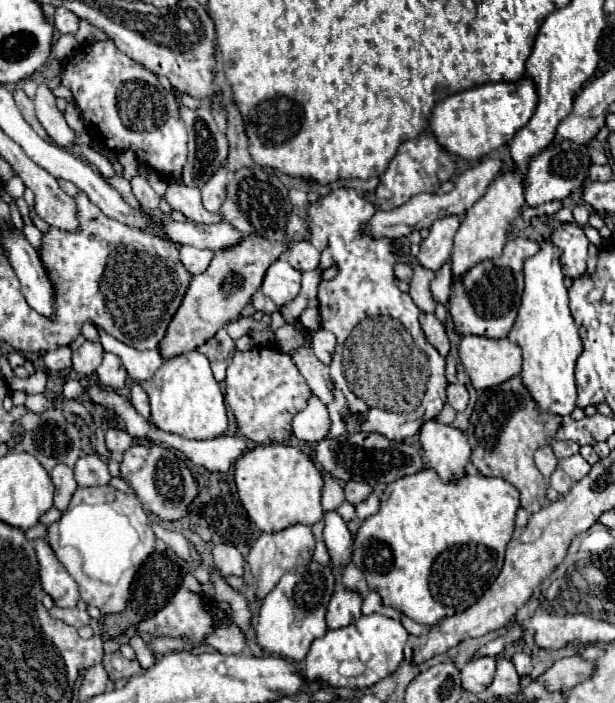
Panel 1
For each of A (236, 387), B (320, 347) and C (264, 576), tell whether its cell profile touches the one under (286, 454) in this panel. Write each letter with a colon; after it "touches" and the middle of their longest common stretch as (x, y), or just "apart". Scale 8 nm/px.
A: touches (272, 442)
B: apart
C: touches (286, 528)

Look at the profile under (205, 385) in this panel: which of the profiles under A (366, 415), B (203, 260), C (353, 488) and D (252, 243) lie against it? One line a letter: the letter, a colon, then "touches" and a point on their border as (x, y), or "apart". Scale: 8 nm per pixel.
A: apart
B: apart
C: apart
D: touches (180, 354)

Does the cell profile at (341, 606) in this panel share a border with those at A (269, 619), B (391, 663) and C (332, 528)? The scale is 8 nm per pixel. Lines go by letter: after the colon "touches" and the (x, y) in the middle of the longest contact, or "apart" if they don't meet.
A: touches (326, 608)
B: touches (345, 625)
C: apart

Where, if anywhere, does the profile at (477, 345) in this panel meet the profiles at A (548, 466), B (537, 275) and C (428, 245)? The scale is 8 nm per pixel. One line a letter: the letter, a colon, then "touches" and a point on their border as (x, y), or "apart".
A: apart
B: touches (521, 353)
C: apart

